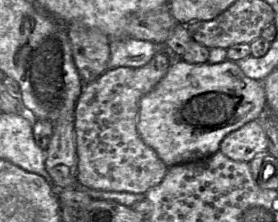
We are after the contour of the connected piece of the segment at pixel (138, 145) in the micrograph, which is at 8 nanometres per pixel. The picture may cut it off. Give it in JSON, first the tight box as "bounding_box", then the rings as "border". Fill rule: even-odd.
{"bounding_box":[74,45,175,194],"border":[[[163,45],[152,60],[142,67],[107,69],[96,80],[83,86],[74,111],[75,141],[78,156],[78,183],[94,190],[145,194],[164,178],[168,166],[147,146],[137,131],[140,101],[166,75],[175,57]]]}

